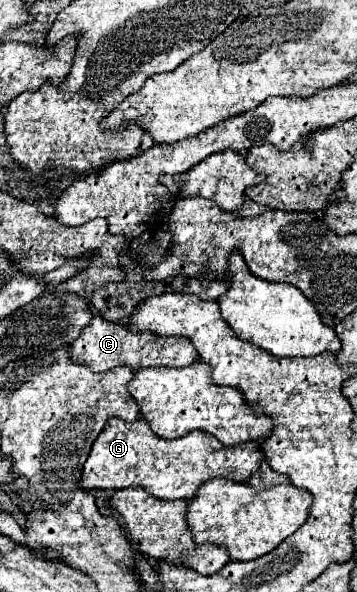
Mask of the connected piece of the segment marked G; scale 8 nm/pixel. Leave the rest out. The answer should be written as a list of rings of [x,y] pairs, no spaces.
[[[119,418],[107,420],[97,442],[93,442],[89,458],[81,474],[81,486],[91,488],[129,488],[141,486],[155,498],[163,500],[191,500],[197,494],[197,488],[211,478],[229,478],[235,482],[247,482],[251,472],[263,460],[259,442],[249,440],[235,446],[221,444],[215,436],[207,432],[191,432],[183,438],[165,440],[157,436],[145,418],[135,422],[125,422]]]

